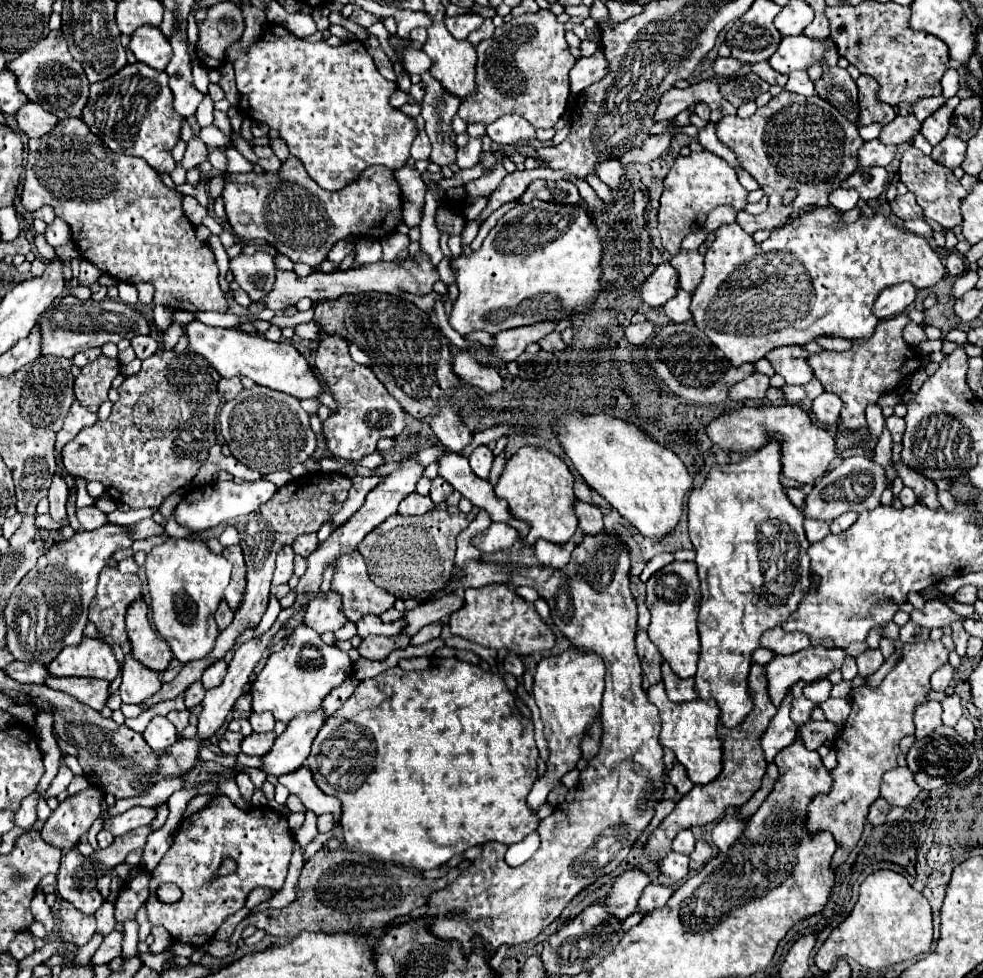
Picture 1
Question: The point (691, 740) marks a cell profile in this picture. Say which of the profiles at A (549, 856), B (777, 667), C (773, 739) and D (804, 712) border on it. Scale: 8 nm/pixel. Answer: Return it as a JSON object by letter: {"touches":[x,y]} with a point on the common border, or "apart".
{"A":{"touches":[661,723]},"B":"apart","C":"apart","D":"apart"}

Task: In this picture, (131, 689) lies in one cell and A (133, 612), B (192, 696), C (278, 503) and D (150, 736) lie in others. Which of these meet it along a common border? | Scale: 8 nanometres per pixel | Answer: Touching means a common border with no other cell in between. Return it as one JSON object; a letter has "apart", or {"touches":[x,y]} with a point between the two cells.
{"A":{"touches":[144,664]},"B":"apart","C":{"touches":[152,694]},"D":"apart"}

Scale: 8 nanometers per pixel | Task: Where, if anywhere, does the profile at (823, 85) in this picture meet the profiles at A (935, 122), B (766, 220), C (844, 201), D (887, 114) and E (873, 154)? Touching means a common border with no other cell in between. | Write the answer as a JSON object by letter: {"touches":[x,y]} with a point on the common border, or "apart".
{"A":"apart","B":{"touches":[835,108]},"C":"apart","D":{"touches":[858,104]},"E":"apart"}

